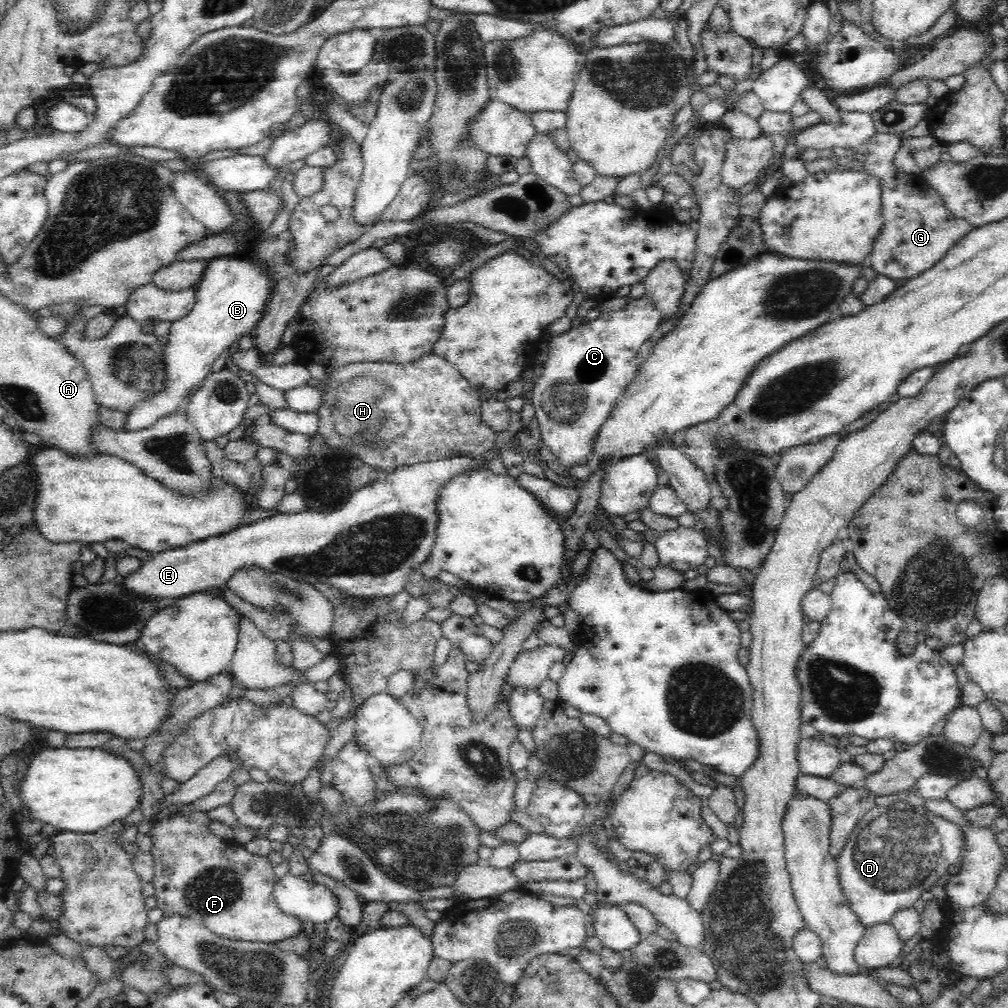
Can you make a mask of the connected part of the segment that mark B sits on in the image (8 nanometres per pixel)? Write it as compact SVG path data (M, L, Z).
M236 256L218 257L216 260L211 259L207 262L203 271L200 284L196 287L196 301L192 311L181 320L175 321L170 328L168 344L165 346L165 366L168 372L168 384L165 389L158 394L154 394L148 401L142 401L136 408L125 414L124 431L135 432L145 430L152 426L154 422L158 422L163 415L169 415L176 411L183 411L190 391L196 384L200 384L203 380L212 374L212 366L219 356L229 346L242 340L250 335L250 330L257 326L257 323L264 317L267 303L271 300L272 286L270 286L270 278L266 276L266 270L258 264L246 262L246 260L236 260Z

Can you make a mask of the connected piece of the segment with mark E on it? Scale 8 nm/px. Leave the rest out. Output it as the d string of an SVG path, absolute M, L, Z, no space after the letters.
M454 456L452 458L442 458L436 461L428 462L417 462L408 466L398 467L396 470L390 471L388 474L384 474L380 479L374 482L367 483L366 486L359 487L350 496L347 497L347 501L343 503L340 509L332 510L332 512L310 512L310 509L304 509L304 512L298 513L277 513L271 517L267 517L266 520L257 520L249 525L242 525L236 530L230 531L225 535L218 535L213 537L205 538L201 541L196 541L188 544L184 548L165 550L164 552L155 553L150 557L141 560L141 570L138 573L132 574L131 576L124 577L124 587L127 591L134 591L136 594L145 594L153 596L154 598L166 599L179 599L185 597L188 594L197 593L200 591L208 591L214 587L225 587L228 579L235 574L236 571L242 570L243 568L254 567L264 568L265 570L278 571L281 574L288 575L291 579L298 579L302 582L307 582L315 585L324 585L326 588L341 591L342 593L348 594L354 598L374 598L382 596L392 596L393 594L399 593L403 590L406 579L416 572L422 566L423 562L430 556L432 547L435 543L436 529L435 526L438 522L438 517L435 512L435 500L438 496L439 487L446 483L448 479L452 479L454 475L459 472L470 468L487 468L488 461L478 460L477 458L466 458Z

